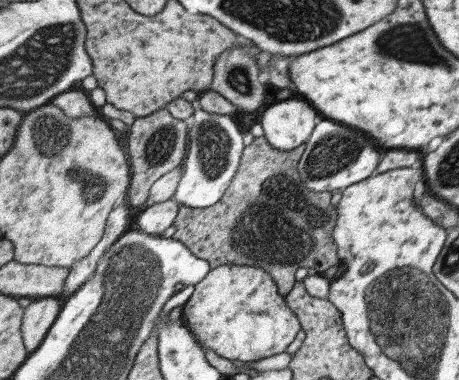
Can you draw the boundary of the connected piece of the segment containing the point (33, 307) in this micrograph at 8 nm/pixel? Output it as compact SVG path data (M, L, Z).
M38 297L32 299L31 303L23 309L21 334L28 353L36 351L44 341L48 330L58 317L62 302L59 297Z

